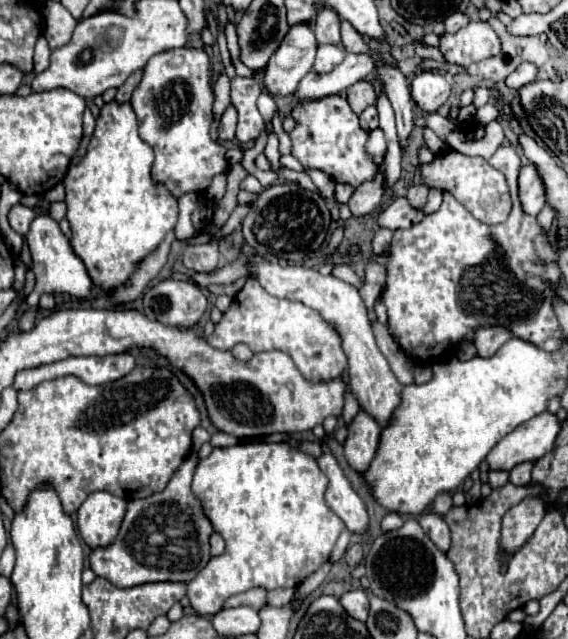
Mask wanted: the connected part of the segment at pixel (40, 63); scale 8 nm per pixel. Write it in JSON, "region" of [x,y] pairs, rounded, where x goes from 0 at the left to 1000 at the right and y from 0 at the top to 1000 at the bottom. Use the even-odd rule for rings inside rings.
{"region":[[[72,56],[72,59],[65,63],[65,72],[62,72],[62,91],[58,91],[58,97],[62,97],[62,113],[65,113],[65,116],[76,113],[76,110],[83,106],[86,85],[90,85],[90,75],[86,75],[83,63]]]}

